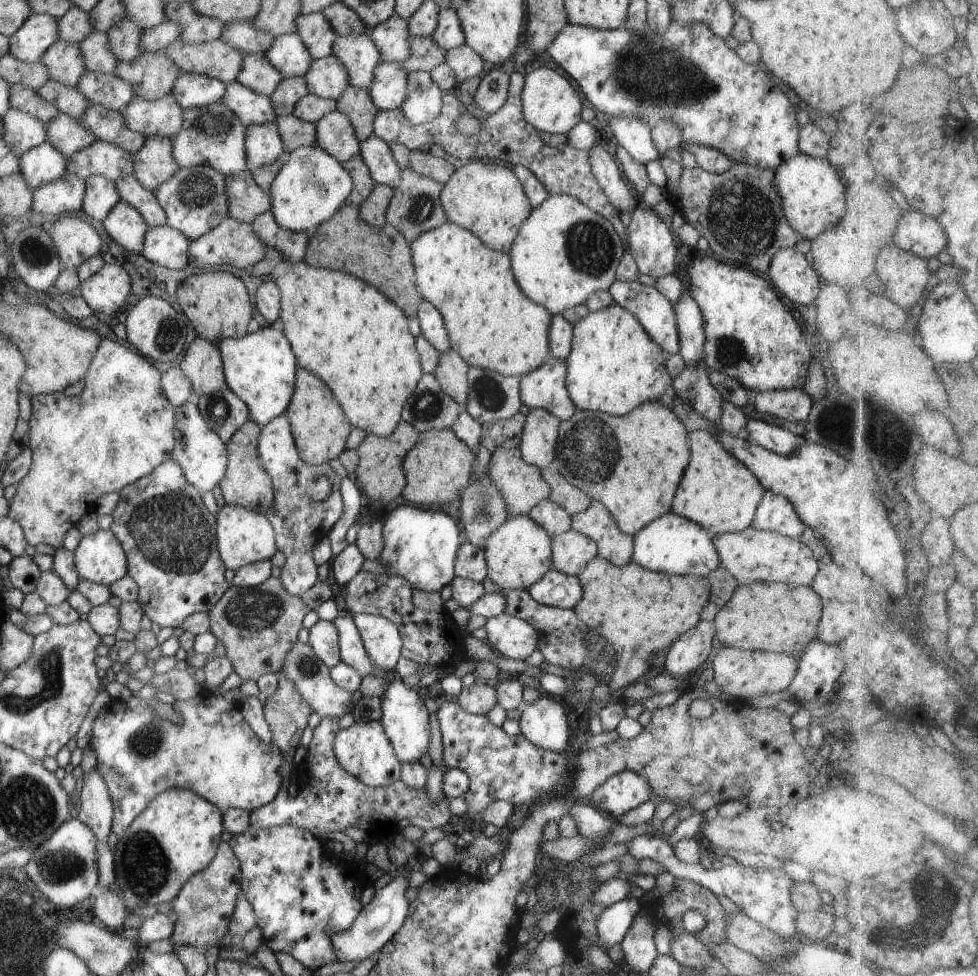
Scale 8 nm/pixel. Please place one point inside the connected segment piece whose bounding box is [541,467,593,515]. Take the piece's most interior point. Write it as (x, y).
(573, 500)

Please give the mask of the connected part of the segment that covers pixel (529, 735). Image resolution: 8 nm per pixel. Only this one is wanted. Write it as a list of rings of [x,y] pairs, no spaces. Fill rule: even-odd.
[[[545,693],[532,704],[525,704],[522,707],[522,716],[520,716],[520,734],[524,736],[531,744],[536,747],[561,753],[569,750],[569,718],[567,717],[567,708],[562,699],[546,695]]]

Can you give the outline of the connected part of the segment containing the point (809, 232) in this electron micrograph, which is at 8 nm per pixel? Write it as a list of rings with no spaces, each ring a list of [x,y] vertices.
[[[799,152],[773,171],[773,187],[781,198],[785,219],[802,238],[812,241],[843,219],[847,201],[846,182],[843,171],[835,168],[827,159],[817,159]]]

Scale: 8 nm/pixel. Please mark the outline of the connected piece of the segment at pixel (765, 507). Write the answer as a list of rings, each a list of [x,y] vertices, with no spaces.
[[[766,490],[751,525],[755,529],[780,533],[793,539],[798,538],[807,527],[787,498]]]

